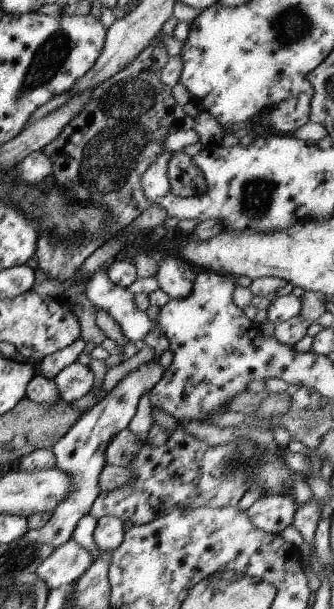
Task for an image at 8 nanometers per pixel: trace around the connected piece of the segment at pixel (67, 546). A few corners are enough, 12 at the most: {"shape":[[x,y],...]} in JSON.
{"shape":[[71,538],[35,569],[50,591],[69,588],[93,563]]}

